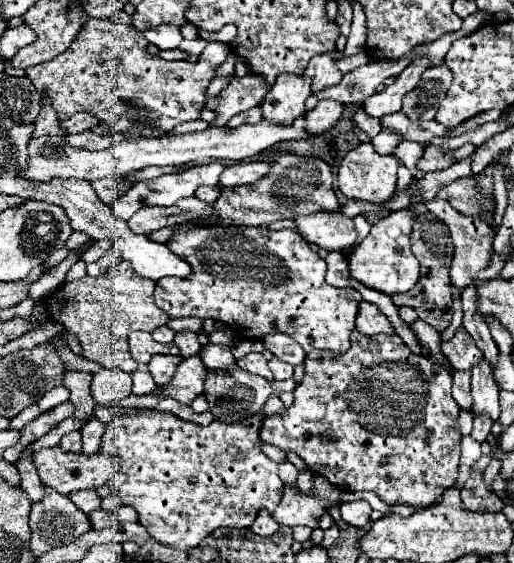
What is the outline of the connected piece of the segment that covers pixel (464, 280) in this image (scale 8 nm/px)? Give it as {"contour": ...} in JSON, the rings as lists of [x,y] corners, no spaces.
{"contour":[[[430,200],[430,202],[426,202],[426,206],[428,206],[428,210],[434,216],[440,216],[440,220],[448,226],[448,230],[452,234],[452,240],[454,240],[454,260],[452,260],[452,266],[450,266],[450,282],[452,282],[452,288],[462,296],[462,292],[468,288],[468,284],[474,282],[478,272],[486,270],[492,264],[492,256],[494,256],[492,244],[494,244],[496,232],[494,232],[492,226],[482,224],[480,220],[474,222],[474,218],[456,212],[450,204],[446,204],[442,200]]]}

